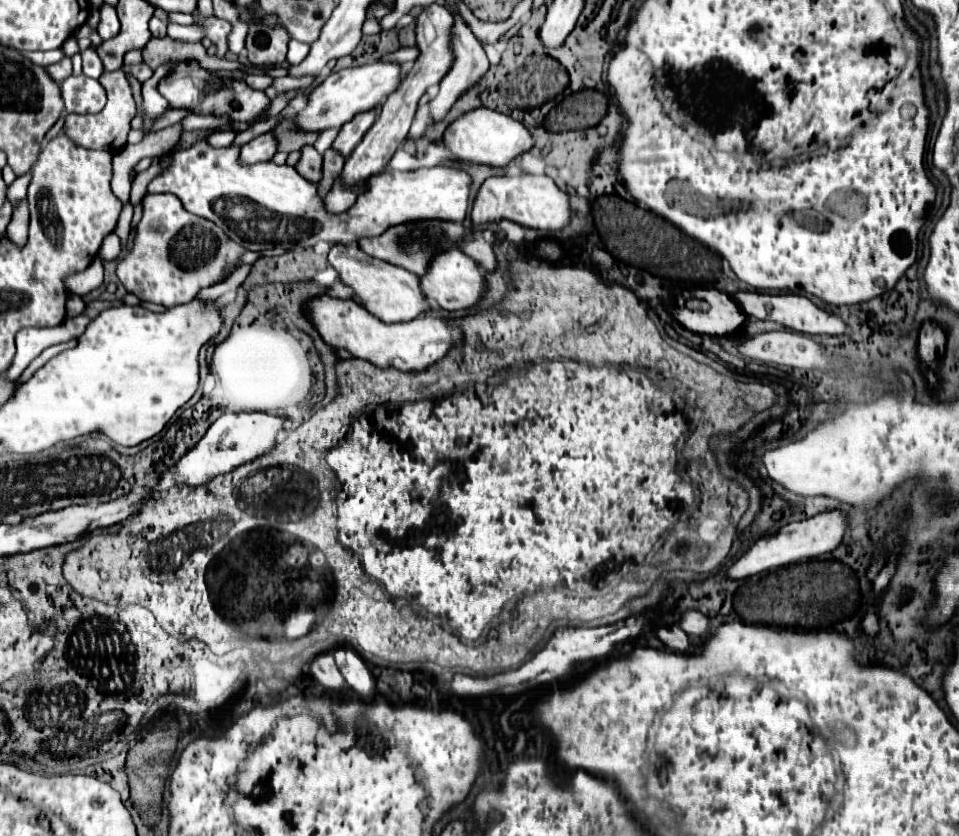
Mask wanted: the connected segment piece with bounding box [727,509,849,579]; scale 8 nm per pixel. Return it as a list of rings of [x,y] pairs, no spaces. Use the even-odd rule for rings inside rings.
[[[839,509],[819,513],[811,519],[799,521],[799,523],[785,525],[777,533],[767,535],[767,537],[759,539],[755,545],[751,545],[751,549],[727,571],[727,577],[743,579],[743,577],[749,577],[749,575],[779,567],[779,565],[789,565],[789,563],[795,563],[801,559],[811,559],[811,557],[819,557],[823,553],[831,553],[841,545],[847,525],[849,525],[849,517],[847,517],[847,513],[843,513]]]

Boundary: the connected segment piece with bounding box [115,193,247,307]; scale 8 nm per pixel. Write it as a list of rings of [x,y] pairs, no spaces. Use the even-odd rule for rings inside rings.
[[[145,195],[143,219],[137,225],[133,249],[117,261],[115,275],[141,301],[175,307],[189,303],[201,289],[225,281],[227,267],[237,265],[245,251],[243,245],[223,235],[211,221],[185,211],[175,195]]]

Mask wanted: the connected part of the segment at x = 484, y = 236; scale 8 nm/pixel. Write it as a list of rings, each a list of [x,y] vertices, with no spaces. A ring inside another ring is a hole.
[[[485,229],[483,233],[477,233],[473,239],[461,243],[461,251],[467,253],[471,259],[477,261],[477,265],[485,273],[493,273],[497,269],[497,257],[493,251],[493,245],[497,241],[497,235],[491,229]]]

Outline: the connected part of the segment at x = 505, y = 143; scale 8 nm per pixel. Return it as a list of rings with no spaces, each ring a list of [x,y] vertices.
[[[485,107],[469,111],[453,121],[443,133],[443,143],[451,149],[453,155],[457,155],[457,159],[489,167],[505,167],[521,153],[531,151],[535,145],[531,131],[523,123]]]

